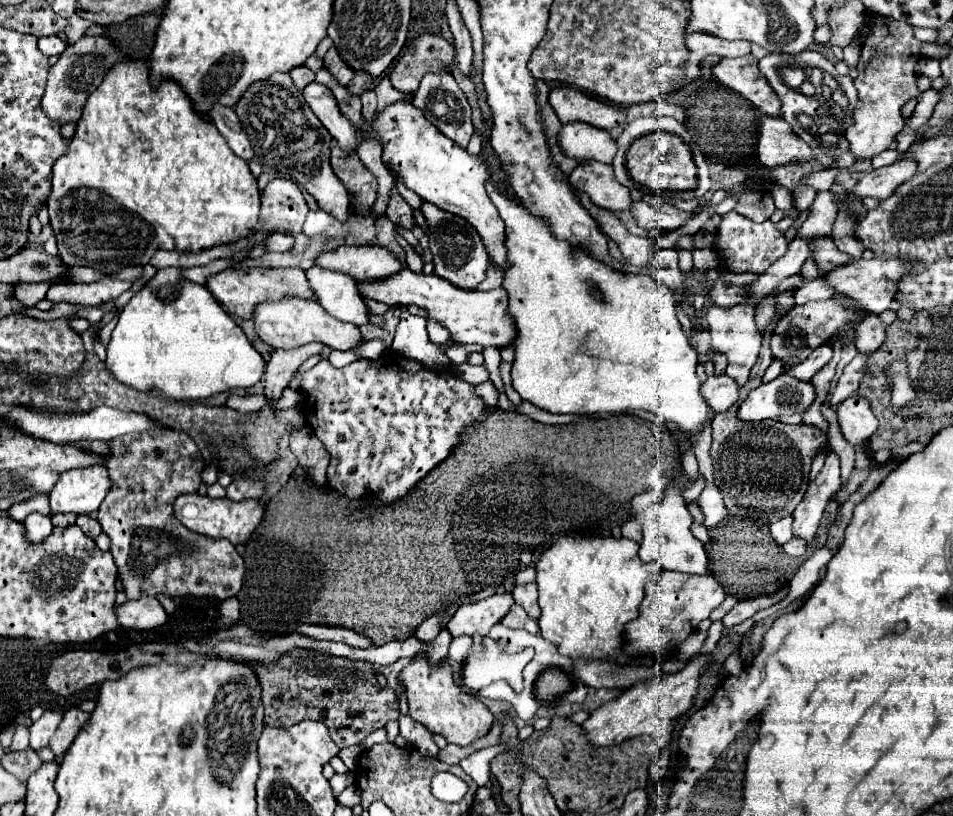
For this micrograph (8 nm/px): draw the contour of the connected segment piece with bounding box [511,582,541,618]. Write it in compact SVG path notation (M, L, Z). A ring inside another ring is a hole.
M525 584L525 586L517 586L513 592L513 598L519 606L525 608L525 612L531 616L531 618L539 618L541 616L541 610L539 610L539 604L537 604L537 584Z

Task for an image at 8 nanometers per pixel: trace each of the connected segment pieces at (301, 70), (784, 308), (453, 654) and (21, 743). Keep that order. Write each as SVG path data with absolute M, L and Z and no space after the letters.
M305 65L297 66L289 72L289 76L293 78L293 84L295 88L303 88L307 82L312 82L315 79L315 74L309 70Z
M789 288L789 290L783 290L783 292L779 292L779 294L775 296L775 300L777 300L777 312L779 312L781 316L785 316L785 314L789 314L789 312L793 310L793 306L795 306L793 292L795 292L795 288Z
M457 636L457 638L453 638L451 648L449 648L449 658L463 666L471 646L473 646L473 638L471 638L471 636Z
M15 724L13 742L11 742L9 750L27 750L27 748L29 748L29 730L23 724Z

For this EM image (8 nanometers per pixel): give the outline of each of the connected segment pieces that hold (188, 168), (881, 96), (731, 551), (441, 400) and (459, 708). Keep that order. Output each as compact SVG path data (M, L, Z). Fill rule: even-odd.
M137 58L137 60L123 60L119 64L113 64L113 68L107 72L103 78L103 84L87 98L87 104L83 106L83 116L77 122L75 134L67 146L67 152L59 156L53 164L53 182L51 182L51 194L47 198L47 208L49 208L49 220L51 228L57 238L59 246L59 256L67 266L91 266L97 268L105 274L113 274L125 266L131 264L147 264L151 256L157 250L179 250L179 252L199 252L203 248L211 248L217 244L231 244L249 234L251 228L255 228L257 218L259 218L259 188L257 180L249 172L249 166L243 158L235 156L223 136L217 132L213 122L207 118L199 116L195 112L191 98L175 80L159 80L157 86L151 82L151 72L149 72L149 60L147 58Z
M869 12L865 20L871 32L863 38L861 58L857 62L855 86L859 90L859 102L853 110L853 124L845 132L845 138L851 144L849 150L855 158L873 158L881 150L889 148L889 144L901 132L901 128L905 126L901 108L911 98L917 98L921 94L917 88L917 64L927 58L919 48L923 44L913 36L913 26L891 20L889 16Z
M729 516L723 524L713 528L711 544L707 544L705 550L709 554L709 572L721 582L727 594L739 598L771 594L785 588L803 562L803 558L789 558L781 552L781 548L769 536L767 524L743 520L739 516Z
M395 352L385 354L385 356L381 356L381 358L375 358L375 360L367 360L367 358L365 358L365 360L355 360L353 364L349 364L349 366L345 366L345 368L333 368L333 366L329 364L329 360L321 360L319 364L315 364L315 366L305 374L303 386L301 386L301 388L303 388L303 392L307 394L307 410L309 410L309 412L305 412L305 420L307 420L307 424L313 428L315 436L325 444L327 452L331 454L331 462L329 462L329 468L327 468L327 480L331 480L329 484L331 484L335 490L339 490L341 494L345 494L347 498L359 498L359 496L363 496L367 490L373 490L373 492L375 492L383 502L387 502L387 504L391 504L393 500L405 496L429 470L433 470L439 462L443 462L443 460L449 456L449 452L459 444L459 434L461 434L461 430L463 430L467 424L471 424L473 420L481 420L483 414L487 412L487 406L483 404L483 400L473 394L473 386L471 386L469 382L463 382L451 368L441 368L441 370L429 368L429 370L427 370L423 364L419 364L419 362L415 362L415 360L409 360L409 358L405 358L405 356L397 356Z
M417 654L411 658L411 664L407 664L399 672L397 680L407 694L409 716L419 724L423 724L427 730L431 730L433 734L443 734L447 742L467 746L489 732L493 724L493 714L483 702L475 700L473 696L461 690L461 686L453 678L453 668L447 662L431 666L425 654Z

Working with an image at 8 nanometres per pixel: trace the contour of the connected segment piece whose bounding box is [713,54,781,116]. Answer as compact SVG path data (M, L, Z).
M751 54L743 58L721 58L713 66L713 74L721 84L751 100L763 114L779 116L781 102L767 80L761 76L757 64L759 62Z

